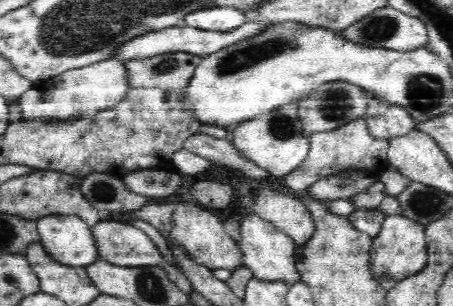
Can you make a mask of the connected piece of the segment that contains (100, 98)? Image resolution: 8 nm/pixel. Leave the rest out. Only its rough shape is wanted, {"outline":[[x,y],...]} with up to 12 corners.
{"outline":[[108,59],[39,81],[17,99],[21,118],[79,118],[130,91]]}

